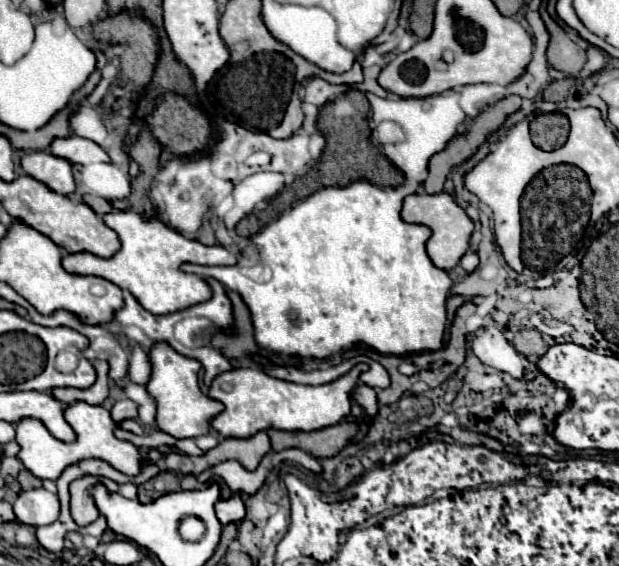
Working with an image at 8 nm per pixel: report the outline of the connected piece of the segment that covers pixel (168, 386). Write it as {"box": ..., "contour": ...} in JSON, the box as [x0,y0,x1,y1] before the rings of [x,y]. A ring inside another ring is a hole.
{"box":[145,342,223,438],"contour":[[[157,342],[157,346],[149,348],[149,362],[151,376],[145,388],[157,402],[157,426],[173,438],[197,438],[209,434],[209,422],[223,410],[223,404],[201,392],[197,378],[201,364],[195,358],[177,354],[171,346],[165,346],[165,342]]]}

